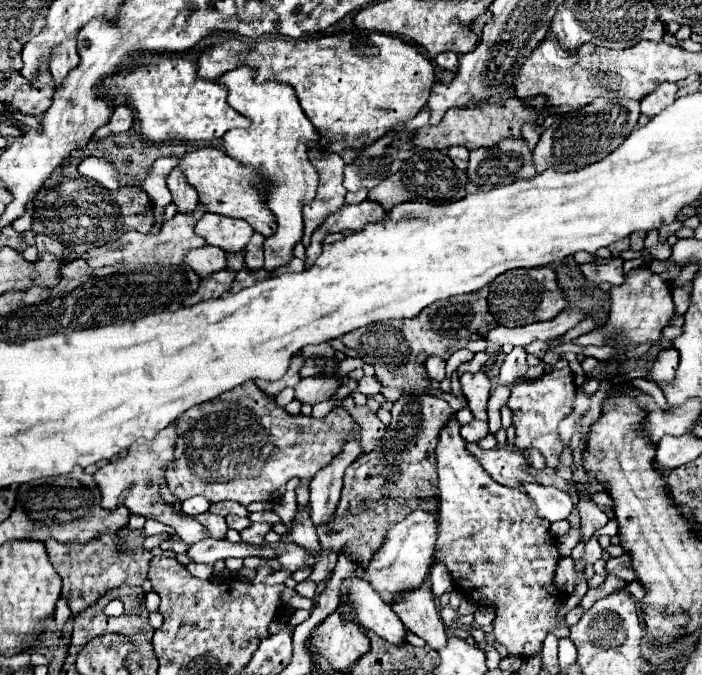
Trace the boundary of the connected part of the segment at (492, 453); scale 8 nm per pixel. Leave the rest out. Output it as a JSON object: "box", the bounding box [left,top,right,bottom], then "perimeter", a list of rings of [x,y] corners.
{"box":[468,444,534,488],"perimeter":[[[470,444],[468,450],[480,462],[480,466],[502,486],[520,488],[522,482],[534,482],[534,478],[530,478],[522,470],[522,466],[526,464],[526,458],[522,452],[516,452],[510,448],[482,450],[476,444]]]}

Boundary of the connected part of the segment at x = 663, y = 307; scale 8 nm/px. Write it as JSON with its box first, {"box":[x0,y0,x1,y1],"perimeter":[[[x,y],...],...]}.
{"box":[602,268,674,346],"perimeter":[[[648,268],[632,270],[622,286],[610,288],[610,298],[612,298],[612,308],[608,322],[602,328],[602,334],[606,336],[622,334],[636,346],[646,342],[658,342],[662,338],[662,330],[668,326],[668,322],[674,316],[670,284],[656,278],[656,274],[652,274]]]}

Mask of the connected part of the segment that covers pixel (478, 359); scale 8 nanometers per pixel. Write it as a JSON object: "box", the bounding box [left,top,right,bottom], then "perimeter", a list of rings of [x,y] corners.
{"box":[458,352,488,376],"perimeter":[[[478,352],[478,354],[474,354],[474,358],[470,360],[470,362],[464,362],[464,364],[460,364],[458,366],[458,376],[462,376],[464,372],[478,372],[486,362],[488,362],[488,354],[486,352]]]}

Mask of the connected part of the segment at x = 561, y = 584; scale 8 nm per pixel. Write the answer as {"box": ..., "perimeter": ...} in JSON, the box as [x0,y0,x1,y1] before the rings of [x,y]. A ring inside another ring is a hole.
{"box":[554,558,576,594],"perimeter":[[[560,558],[556,576],[554,576],[554,584],[564,594],[572,594],[576,590],[576,568],[574,568],[572,558]]]}

